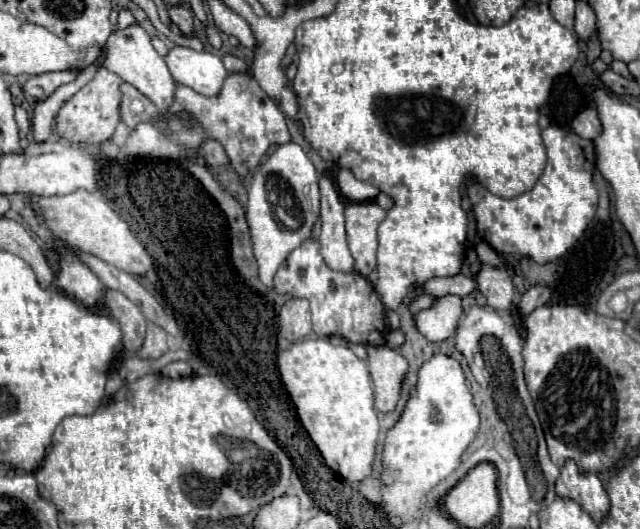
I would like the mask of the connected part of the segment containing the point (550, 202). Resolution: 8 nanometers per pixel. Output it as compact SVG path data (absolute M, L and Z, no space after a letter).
M560 126L542 130L542 140L548 152L548 164L530 192L506 200L490 194L482 184L472 184L468 186L468 198L482 238L498 254L532 258L538 264L548 264L564 256L594 218L596 186L592 182L592 172L596 166L596 152L590 140Z

